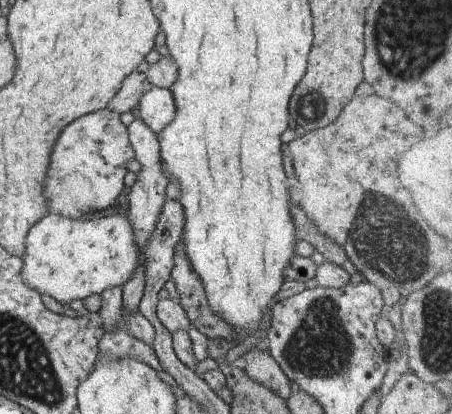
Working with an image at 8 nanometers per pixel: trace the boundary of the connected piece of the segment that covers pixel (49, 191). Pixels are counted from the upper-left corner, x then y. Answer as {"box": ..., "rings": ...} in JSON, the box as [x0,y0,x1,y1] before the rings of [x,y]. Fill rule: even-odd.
{"box":[42,107,135,219],"rings":[[[108,107],[84,115],[72,121],[54,143],[50,155],[50,164],[46,171],[46,180],[42,191],[50,203],[49,213],[57,213],[69,219],[79,219],[89,211],[103,211],[115,203],[125,187],[124,177],[128,172],[127,163],[135,157],[129,136],[128,127],[121,122],[120,114]]]}

